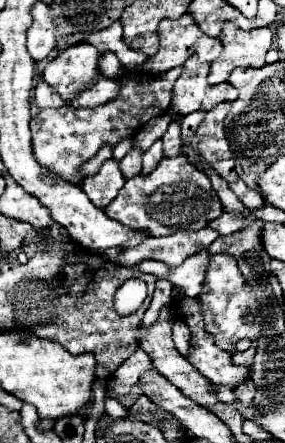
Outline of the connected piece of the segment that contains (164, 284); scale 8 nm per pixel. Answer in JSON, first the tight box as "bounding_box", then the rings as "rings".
{"bounding_box":[141,279,173,329],"rings":[[[165,279],[157,281],[157,289],[155,289],[155,295],[153,295],[153,301],[151,301],[151,305],[145,311],[145,317],[141,321],[143,329],[149,329],[157,321],[161,311],[171,303],[171,291],[173,291],[173,287],[171,287],[169,281],[165,281]]]}

